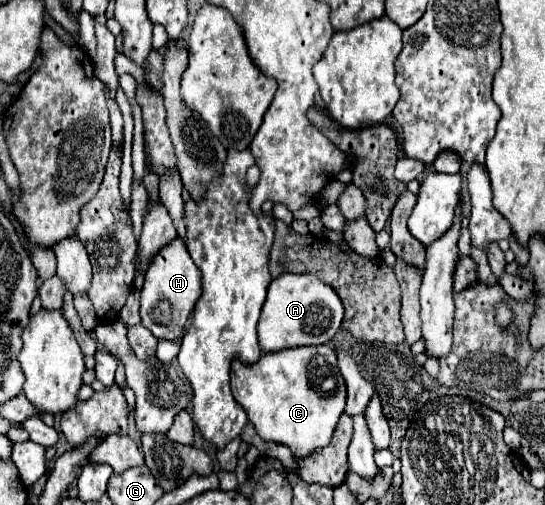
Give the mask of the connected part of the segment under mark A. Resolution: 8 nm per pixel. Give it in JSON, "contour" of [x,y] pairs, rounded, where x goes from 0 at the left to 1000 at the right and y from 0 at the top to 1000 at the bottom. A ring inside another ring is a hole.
{"contour":[[[517,541],[499,552],[473,636],[473,671],[484,699],[550,683],[606,679],[628,644],[631,608],[620,580],[572,541]]]}

